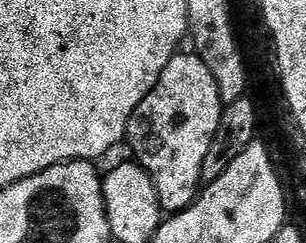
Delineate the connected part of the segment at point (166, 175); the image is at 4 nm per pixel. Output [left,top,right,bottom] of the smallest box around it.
[126,52,226,215]

